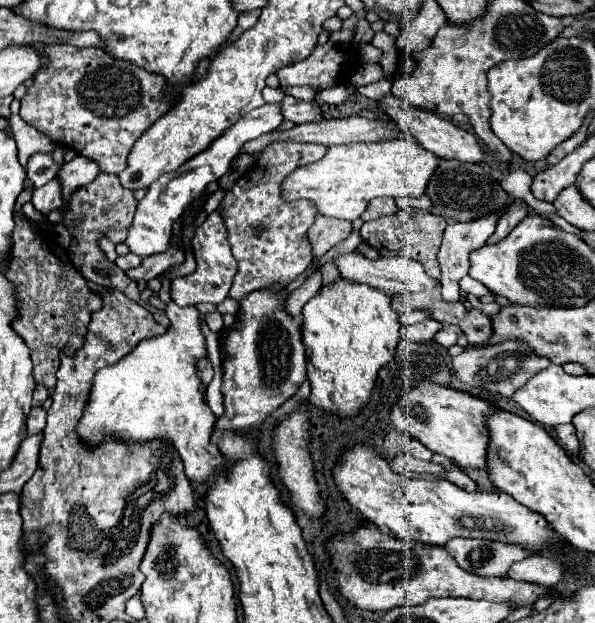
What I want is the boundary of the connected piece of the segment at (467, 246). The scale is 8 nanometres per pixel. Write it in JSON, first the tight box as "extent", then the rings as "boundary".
{"extent":[439,214,497,302],"boundary":[[[489,214],[483,218],[477,218],[473,222],[457,222],[457,224],[449,224],[445,228],[445,236],[443,236],[443,246],[439,252],[439,266],[441,266],[441,298],[445,302],[459,302],[461,300],[461,288],[459,288],[459,280],[463,276],[467,276],[469,272],[469,254],[475,248],[485,246],[485,242],[489,240],[489,236],[495,232],[497,226],[497,214]]]}

